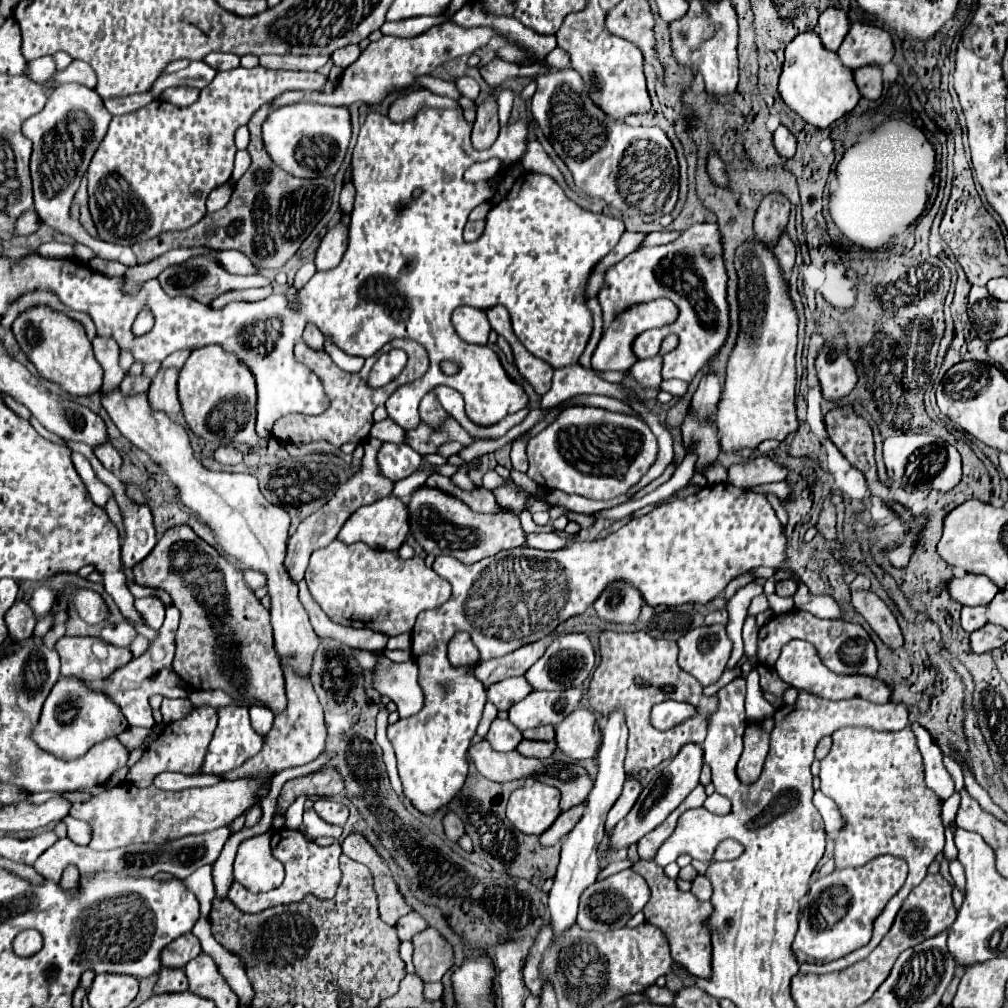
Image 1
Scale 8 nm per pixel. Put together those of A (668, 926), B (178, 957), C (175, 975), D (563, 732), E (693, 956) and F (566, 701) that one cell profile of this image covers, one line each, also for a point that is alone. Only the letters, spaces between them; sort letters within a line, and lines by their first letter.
A E
B
C
D
F

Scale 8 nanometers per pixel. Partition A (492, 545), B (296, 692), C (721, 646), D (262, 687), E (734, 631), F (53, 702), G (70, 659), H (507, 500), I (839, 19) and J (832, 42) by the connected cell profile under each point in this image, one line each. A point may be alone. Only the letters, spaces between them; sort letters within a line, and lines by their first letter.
A
B
C
D
E
F
G
H
I J

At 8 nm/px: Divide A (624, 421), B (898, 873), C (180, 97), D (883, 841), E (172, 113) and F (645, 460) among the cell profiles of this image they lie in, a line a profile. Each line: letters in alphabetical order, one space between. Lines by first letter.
A F
B
C
D
E

